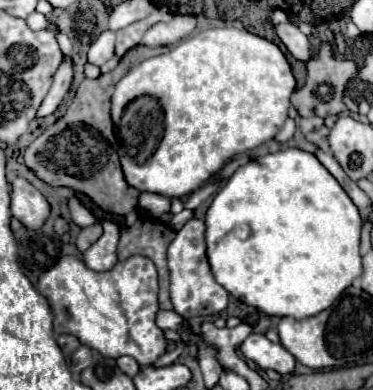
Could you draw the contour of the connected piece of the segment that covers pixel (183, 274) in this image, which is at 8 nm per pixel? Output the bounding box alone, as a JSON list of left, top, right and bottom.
[169,219,229,319]

